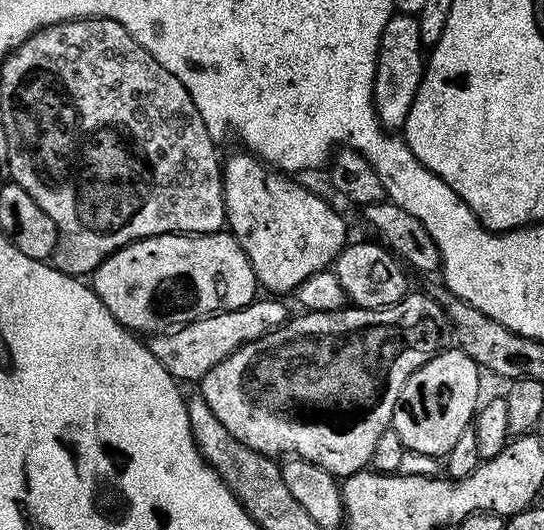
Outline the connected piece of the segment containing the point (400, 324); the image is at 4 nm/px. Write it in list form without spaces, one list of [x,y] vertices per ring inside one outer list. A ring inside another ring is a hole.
[[[410,294],[390,308],[367,310],[356,306],[346,306],[340,312],[305,312],[298,320],[297,317],[290,319],[289,323],[279,330],[267,334],[261,340],[244,344],[238,352],[231,354],[231,358],[219,362],[219,366],[215,366],[215,370],[211,370],[207,378],[199,381],[199,389],[201,388],[199,396],[207,402],[207,406],[211,406],[211,412],[215,414],[215,418],[219,418],[219,422],[223,422],[223,426],[227,426],[227,430],[231,430],[231,434],[235,434],[235,438],[243,442],[243,446],[270,458],[285,456],[284,458],[306,460],[327,470],[333,476],[348,478],[366,471],[372,465],[372,455],[375,454],[375,446],[378,445],[379,438],[394,427],[403,386],[407,386],[407,382],[411,382],[411,378],[417,371],[427,366],[427,362],[431,362],[434,356],[448,345],[445,343],[451,340],[450,328],[448,314],[432,295]]]

